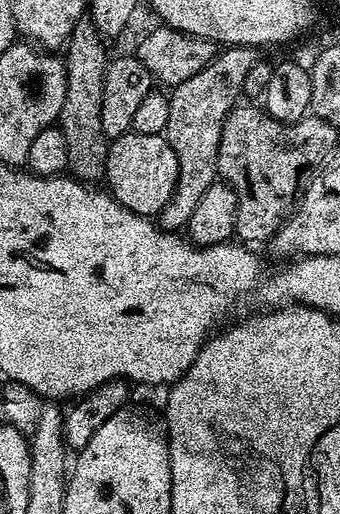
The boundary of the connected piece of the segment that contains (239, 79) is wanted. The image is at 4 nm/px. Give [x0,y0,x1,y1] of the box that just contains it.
[157,46,257,233]

